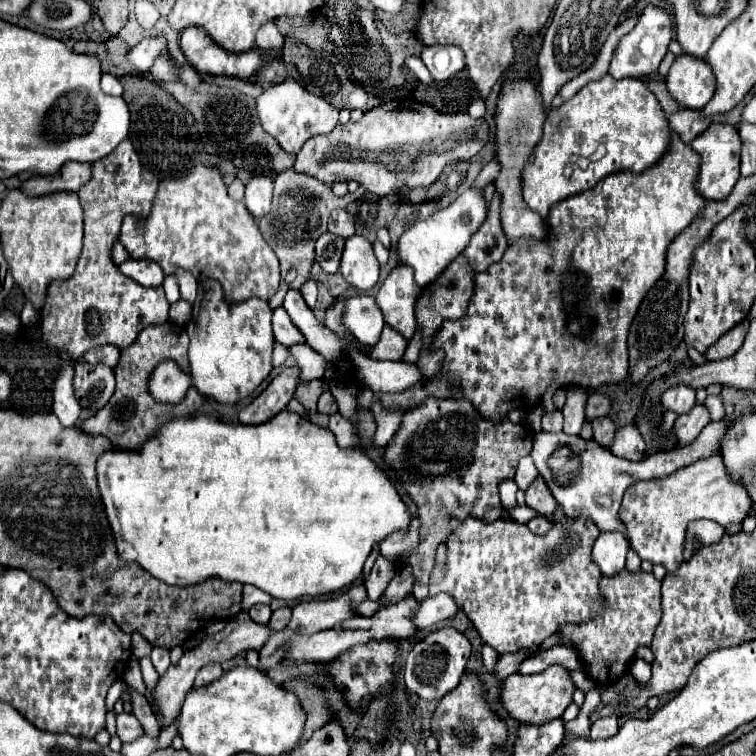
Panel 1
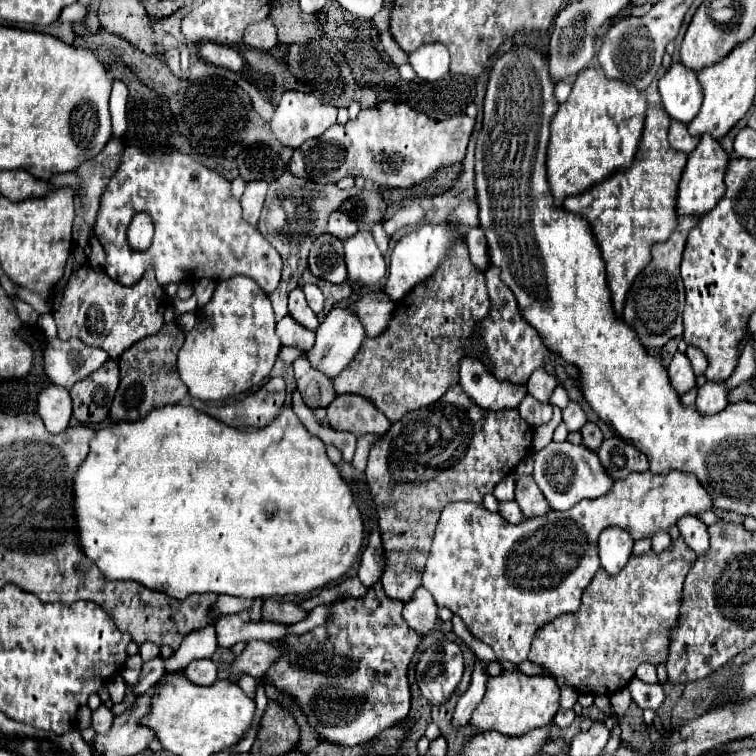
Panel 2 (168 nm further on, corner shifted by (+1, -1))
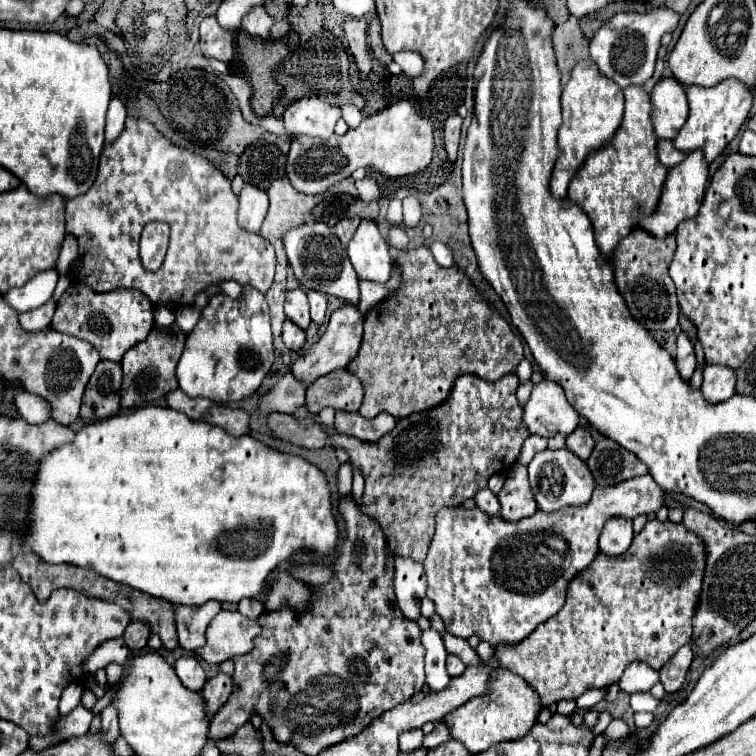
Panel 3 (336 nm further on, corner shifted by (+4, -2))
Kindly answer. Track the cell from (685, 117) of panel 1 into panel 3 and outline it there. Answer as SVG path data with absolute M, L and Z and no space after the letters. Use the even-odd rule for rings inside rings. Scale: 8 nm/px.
M660 139L658 141L658 159L660 159L662 165L674 167L680 161L684 161L686 155L684 155L684 151L676 151L676 147L672 147L672 141L670 139L666 139L666 141Z

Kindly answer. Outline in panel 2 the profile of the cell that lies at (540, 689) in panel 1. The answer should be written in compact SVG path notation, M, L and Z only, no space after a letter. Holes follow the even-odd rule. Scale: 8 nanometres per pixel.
M501 672L487 680L487 690L479 706L473 710L469 724L477 734L495 730L503 736L523 736L533 728L545 728L559 710L559 688L547 676L527 676L521 672Z

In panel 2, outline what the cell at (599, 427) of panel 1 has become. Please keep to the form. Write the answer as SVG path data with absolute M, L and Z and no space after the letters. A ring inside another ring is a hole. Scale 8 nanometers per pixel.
M587 422L579 432L581 432L581 436L583 436L583 446L585 446L585 448L589 448L589 450L595 452L595 450L601 446L603 434L601 434L601 430L599 430L597 424Z

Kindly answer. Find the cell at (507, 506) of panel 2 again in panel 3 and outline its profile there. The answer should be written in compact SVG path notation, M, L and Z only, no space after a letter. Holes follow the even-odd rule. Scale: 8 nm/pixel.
M482 489L476 493L476 505L486 511L488 515L498 515L500 517L500 503L498 503L498 497L494 493L490 493L490 489Z

